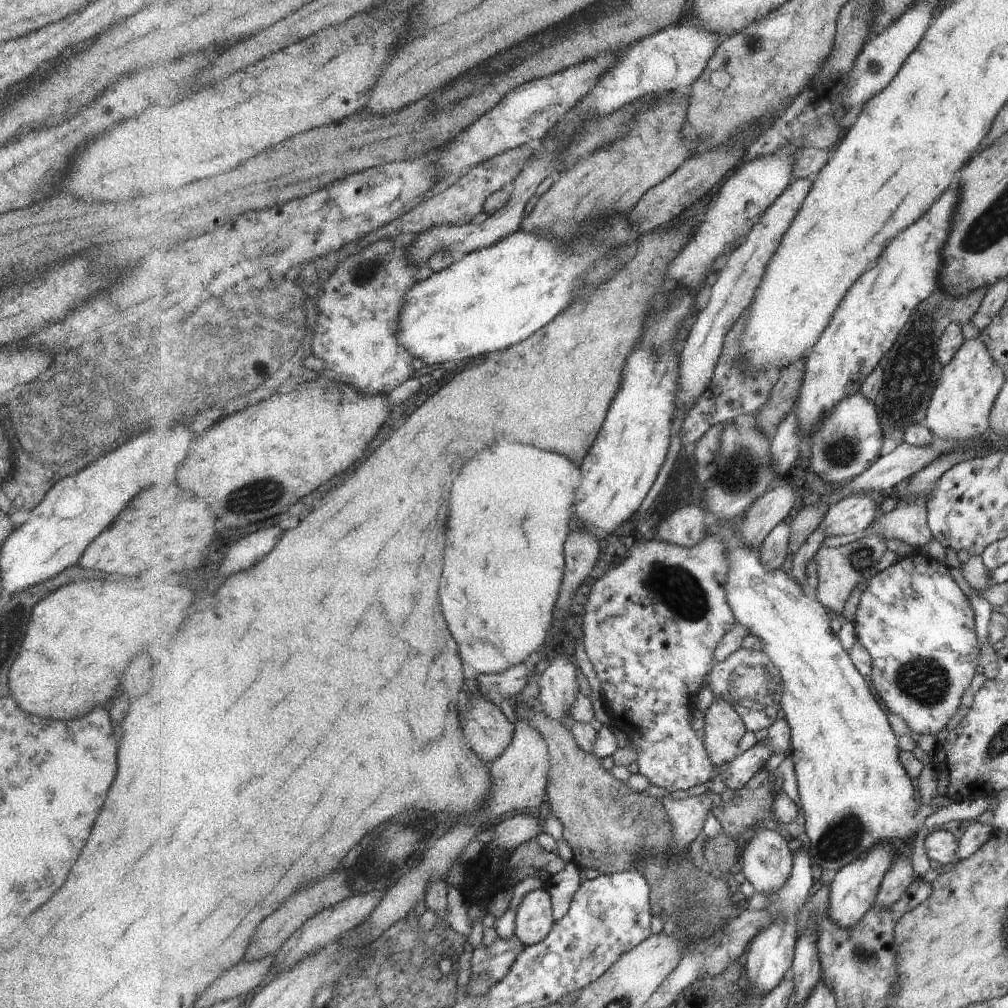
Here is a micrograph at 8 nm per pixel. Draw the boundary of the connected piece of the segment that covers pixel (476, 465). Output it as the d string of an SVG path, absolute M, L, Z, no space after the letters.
M501 444L495 448L489 448L475 456L473 462L467 464L463 470L459 482L455 484L453 498L451 498L451 520L449 520L449 532L447 532L447 550L445 550L445 570L443 570L443 582L441 582L441 602L443 612L447 614L447 624L451 626L451 632L455 634L455 640L459 642L459 650L463 654L463 660L483 674L498 675L509 670L509 667L530 662L545 645L549 636L549 630L553 626L555 618L554 610L562 589L563 575L566 572L566 556L564 546L570 534L570 522L573 518L573 506L575 493L582 482L582 467L573 464L569 458L555 454L555 452L539 452L539 448L523 446L523 444Z

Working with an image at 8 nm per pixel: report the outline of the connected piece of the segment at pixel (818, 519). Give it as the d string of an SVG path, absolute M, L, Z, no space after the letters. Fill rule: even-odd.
M819 500L819 502L804 506L791 520L790 554L793 555L793 558L801 550L806 540L822 524L828 508L826 504Z

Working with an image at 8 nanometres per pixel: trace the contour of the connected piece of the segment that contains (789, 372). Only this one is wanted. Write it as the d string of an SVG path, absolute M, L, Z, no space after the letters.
M806 357L778 371L769 401L756 414L756 427L769 439L775 438L778 426L794 410L805 371Z

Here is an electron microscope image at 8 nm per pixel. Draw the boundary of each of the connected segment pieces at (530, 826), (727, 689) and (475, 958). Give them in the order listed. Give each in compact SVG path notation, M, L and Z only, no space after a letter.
M518 814L505 819L491 829L492 841L502 846L507 852L533 840L537 834L543 833L541 816L534 814Z
M741 647L726 661L717 662L709 676L713 698L731 703L742 716L749 732L768 729L777 722L781 696L784 695L784 680L778 666L765 651Z
M515 935L510 939L497 938L494 944L487 948L479 945L472 950L471 977L485 973L494 980L494 984L501 982L525 948Z

